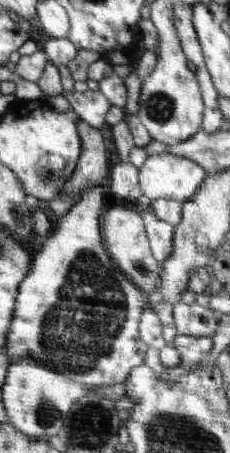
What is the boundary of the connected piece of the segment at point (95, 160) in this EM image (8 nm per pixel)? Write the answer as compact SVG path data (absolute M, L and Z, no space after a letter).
M78 118L76 130L81 140L81 153L76 168L60 190L58 198L41 205L42 209L56 219L66 215L80 201L82 192L96 187L110 172L107 149L99 129Z

